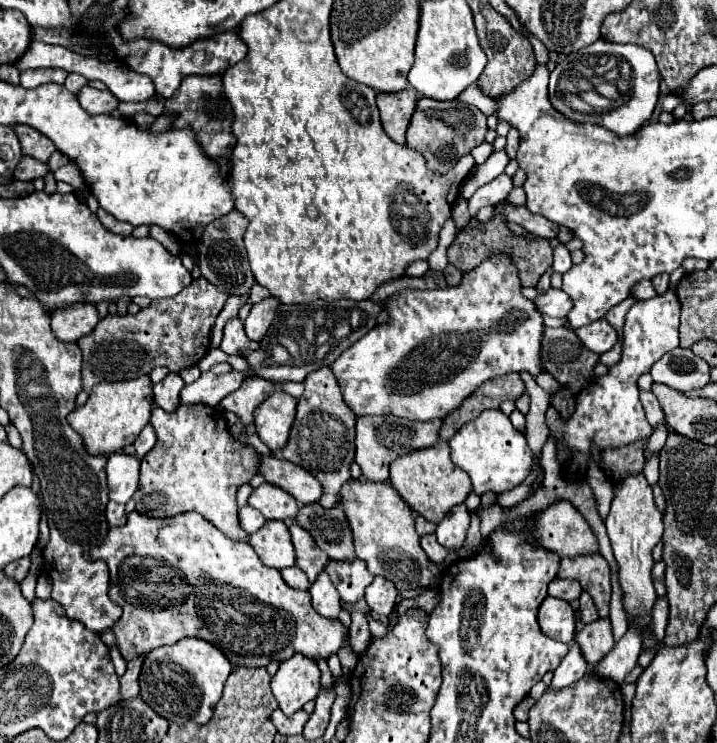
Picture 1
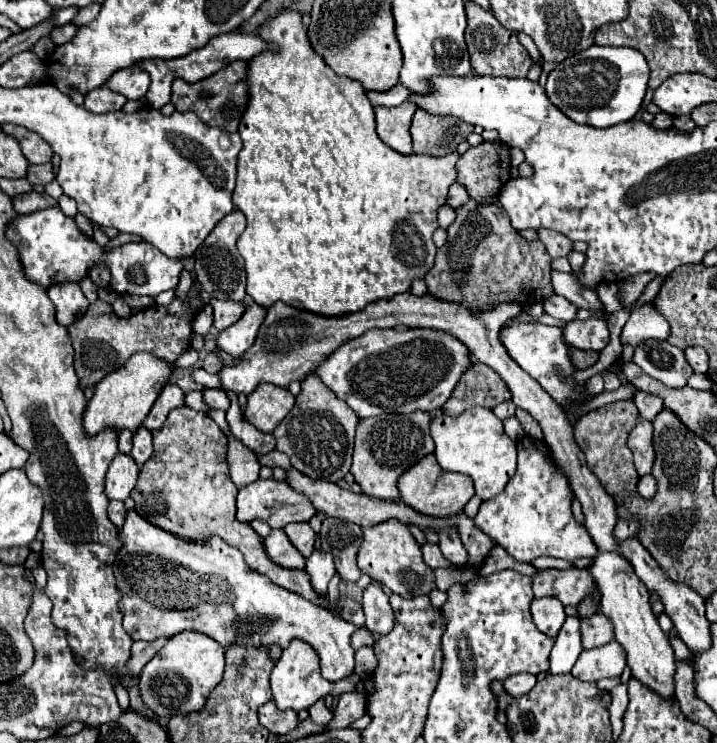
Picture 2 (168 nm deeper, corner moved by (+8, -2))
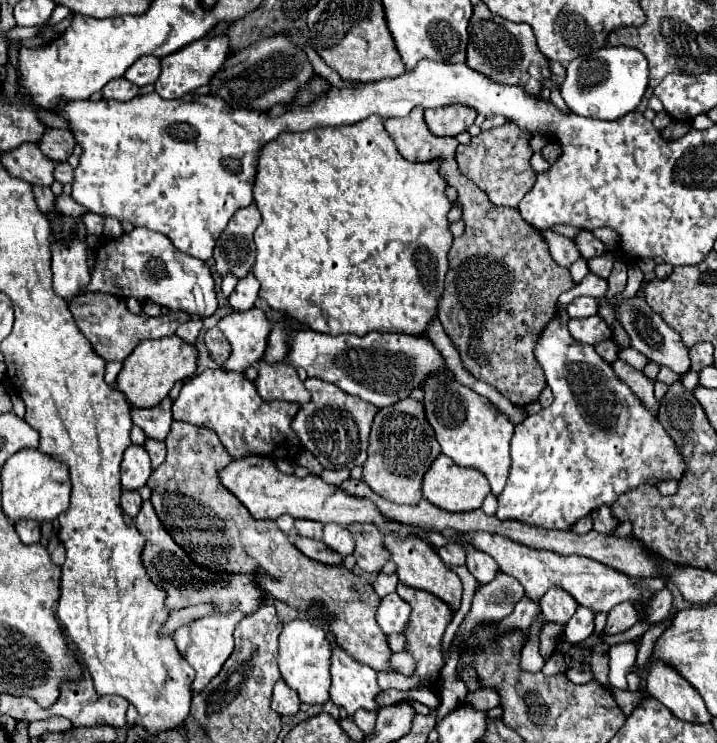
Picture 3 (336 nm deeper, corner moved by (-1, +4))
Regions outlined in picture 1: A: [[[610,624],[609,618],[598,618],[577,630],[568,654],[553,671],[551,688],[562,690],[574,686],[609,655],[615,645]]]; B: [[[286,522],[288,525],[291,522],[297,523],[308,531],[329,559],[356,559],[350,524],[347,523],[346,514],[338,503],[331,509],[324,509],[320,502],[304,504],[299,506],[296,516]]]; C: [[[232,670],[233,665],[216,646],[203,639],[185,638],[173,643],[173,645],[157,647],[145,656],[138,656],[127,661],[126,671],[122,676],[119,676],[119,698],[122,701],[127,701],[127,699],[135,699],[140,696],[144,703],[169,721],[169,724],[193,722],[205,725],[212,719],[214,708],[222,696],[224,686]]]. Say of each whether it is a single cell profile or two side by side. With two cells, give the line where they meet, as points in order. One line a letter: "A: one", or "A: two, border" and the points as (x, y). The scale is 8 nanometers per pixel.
A: two, border (575, 641), (582, 658), (590, 669)
B: one
C: two, border (144, 656), (138, 675), (139, 695)

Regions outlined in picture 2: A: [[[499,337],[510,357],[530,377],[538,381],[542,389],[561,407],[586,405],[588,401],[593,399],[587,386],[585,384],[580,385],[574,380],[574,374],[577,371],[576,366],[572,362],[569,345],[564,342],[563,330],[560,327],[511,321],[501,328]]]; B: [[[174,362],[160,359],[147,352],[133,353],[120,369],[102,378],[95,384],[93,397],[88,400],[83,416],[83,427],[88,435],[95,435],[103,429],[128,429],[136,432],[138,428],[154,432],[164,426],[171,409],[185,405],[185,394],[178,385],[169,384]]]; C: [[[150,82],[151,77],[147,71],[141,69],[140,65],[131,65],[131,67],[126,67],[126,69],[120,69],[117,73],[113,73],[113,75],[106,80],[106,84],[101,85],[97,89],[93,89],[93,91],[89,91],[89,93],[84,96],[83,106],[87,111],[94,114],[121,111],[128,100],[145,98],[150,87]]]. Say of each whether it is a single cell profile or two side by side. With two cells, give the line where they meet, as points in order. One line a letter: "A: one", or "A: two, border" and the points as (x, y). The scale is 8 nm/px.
A: one
B: two, border (168, 384), (159, 391), (141, 422), (141, 426)
C: two, border (105, 84), (117, 92), (129, 99)

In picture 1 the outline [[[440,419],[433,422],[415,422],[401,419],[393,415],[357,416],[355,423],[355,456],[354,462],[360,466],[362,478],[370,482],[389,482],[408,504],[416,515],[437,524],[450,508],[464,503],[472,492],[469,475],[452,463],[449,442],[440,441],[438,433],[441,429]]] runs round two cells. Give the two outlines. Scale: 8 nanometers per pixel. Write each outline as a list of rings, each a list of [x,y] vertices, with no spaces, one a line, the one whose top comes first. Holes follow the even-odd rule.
[[[393,415],[357,416],[355,423],[354,462],[360,466],[362,478],[370,482],[389,482],[389,465],[394,459],[414,449],[435,445],[441,429],[440,419],[433,422],[415,422]]]
[[[440,440],[431,447],[414,449],[390,462],[389,483],[416,515],[435,524],[450,512],[451,507],[464,503],[472,492],[469,475],[452,463],[449,442]]]

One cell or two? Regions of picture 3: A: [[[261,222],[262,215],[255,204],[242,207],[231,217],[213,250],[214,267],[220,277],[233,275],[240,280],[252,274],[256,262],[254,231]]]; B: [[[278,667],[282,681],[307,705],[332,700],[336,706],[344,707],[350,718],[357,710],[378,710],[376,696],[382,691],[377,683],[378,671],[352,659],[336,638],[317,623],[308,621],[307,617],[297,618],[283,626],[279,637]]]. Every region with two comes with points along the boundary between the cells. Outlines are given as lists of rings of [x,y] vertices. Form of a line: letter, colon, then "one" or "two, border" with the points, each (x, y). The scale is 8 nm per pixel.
A: one
B: two, border (331, 637), (329, 640), (331, 649), (329, 666), (331, 683), (329, 693), (331, 699)

